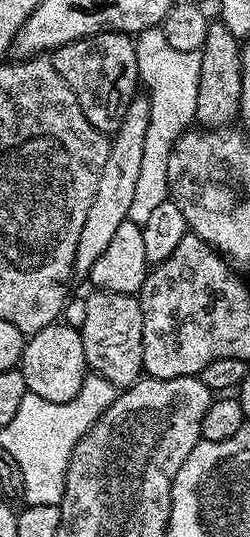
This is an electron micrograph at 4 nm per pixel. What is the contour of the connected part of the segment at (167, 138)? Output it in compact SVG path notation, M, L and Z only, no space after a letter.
M159 26L139 32L134 40L138 78L149 100L149 123L129 218L133 223L143 224L155 208L168 199L168 157L175 141L195 122L196 93L188 87L186 91L188 55L171 47Z

